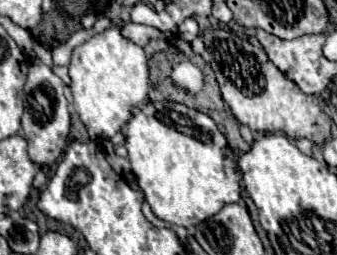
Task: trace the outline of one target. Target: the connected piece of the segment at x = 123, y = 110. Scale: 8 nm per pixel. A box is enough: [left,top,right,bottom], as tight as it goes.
[69,25,149,141]

